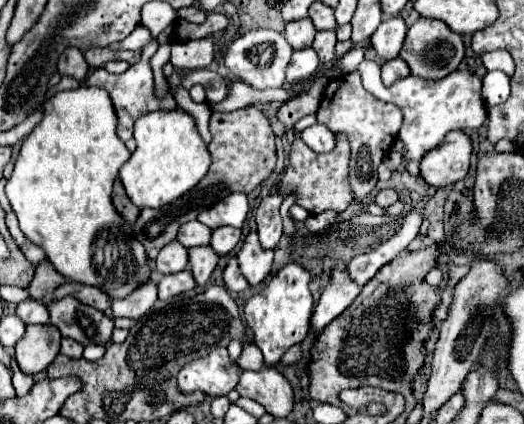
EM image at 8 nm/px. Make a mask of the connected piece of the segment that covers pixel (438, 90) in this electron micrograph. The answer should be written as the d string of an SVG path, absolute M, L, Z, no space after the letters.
M364 59L356 71L360 73L368 93L372 93L382 101L394 103L402 109L404 123L400 127L398 137L402 137L410 161L420 161L422 155L434 149L448 131L478 129L486 121L486 107L480 99L482 81L470 71L452 71L448 77L438 81L426 81L414 75L408 75L396 81L392 87L384 87L384 83L380 81L380 67L374 61Z

